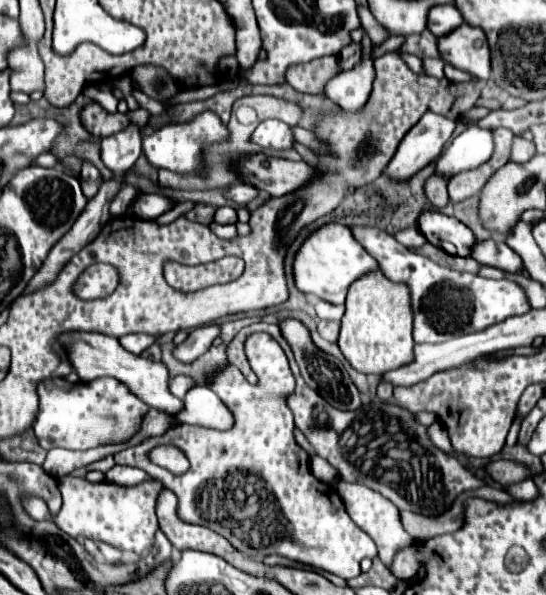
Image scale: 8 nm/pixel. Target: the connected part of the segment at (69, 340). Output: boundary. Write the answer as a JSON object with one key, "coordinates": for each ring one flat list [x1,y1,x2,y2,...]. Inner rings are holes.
{"coordinates":[[70,333,70,337,66,337,66,345,70,345,70,361,82,381,114,377,130,385,130,391,154,409,160,409,168,415,178,415,184,409,184,401,170,393,170,387,168,387,170,371,162,361,150,361,140,355,134,355,126,351,116,337,108,337,102,333,94,333,94,335,92,333]]}

